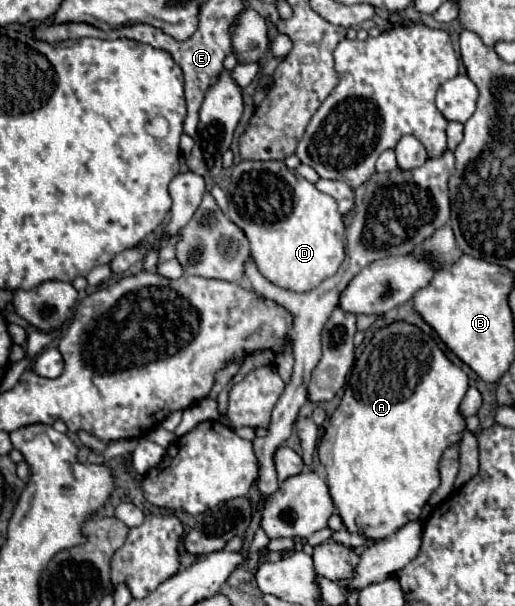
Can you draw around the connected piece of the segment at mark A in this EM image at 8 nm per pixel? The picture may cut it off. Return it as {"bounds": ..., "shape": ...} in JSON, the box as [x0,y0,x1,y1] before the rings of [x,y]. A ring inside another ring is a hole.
{"bounds":[317,322,469,540],"shape":[[[393,322],[391,326],[387,328],[381,328],[379,332],[375,332],[375,336],[371,338],[369,346],[365,346],[363,354],[355,360],[355,366],[351,370],[351,376],[349,376],[349,384],[347,384],[347,390],[343,394],[343,400],[341,400],[338,408],[331,415],[328,428],[325,428],[325,433],[320,440],[317,447],[318,456],[325,466],[325,474],[327,474],[327,486],[329,486],[329,494],[333,498],[333,504],[337,508],[337,514],[341,516],[345,528],[353,534],[361,534],[363,538],[367,540],[385,540],[389,536],[393,536],[399,528],[403,528],[407,522],[411,520],[419,520],[421,516],[421,510],[423,506],[427,504],[429,496],[433,494],[433,490],[437,488],[439,484],[439,476],[437,476],[437,464],[445,452],[445,448],[449,448],[449,444],[457,444],[463,436],[463,432],[467,430],[467,424],[465,424],[465,418],[461,416],[459,412],[459,404],[461,400],[465,398],[465,392],[469,390],[469,380],[467,380],[467,374],[455,366],[441,350],[439,346],[435,344],[433,338],[425,336],[417,326],[411,326],[407,322]]]}

